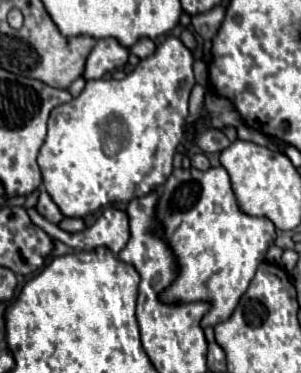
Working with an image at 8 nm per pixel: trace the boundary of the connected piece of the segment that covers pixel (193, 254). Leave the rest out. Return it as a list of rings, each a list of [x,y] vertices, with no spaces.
[[[223,166],[209,168],[207,172],[195,168],[173,170],[161,188],[157,214],[165,238],[179,260],[179,278],[161,294],[163,302],[207,300],[211,302],[211,310],[203,316],[201,326],[225,322],[245,294],[257,266],[265,260],[267,248],[274,244],[275,224],[269,218],[249,216],[239,208]]]

